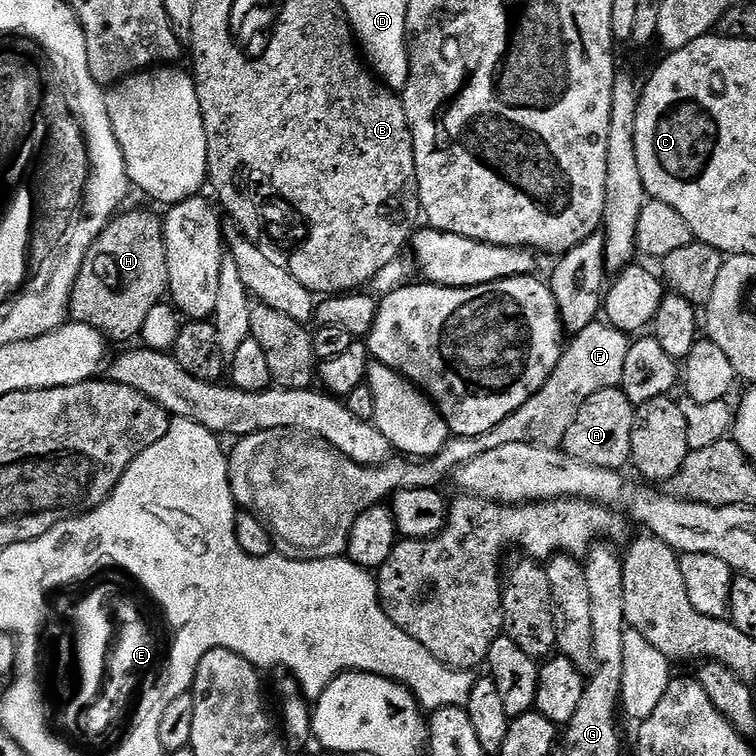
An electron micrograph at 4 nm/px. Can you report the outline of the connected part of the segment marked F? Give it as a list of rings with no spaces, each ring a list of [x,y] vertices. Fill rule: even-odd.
[[[597,322],[586,326],[586,330],[575,333],[567,341],[565,350],[560,355],[558,366],[554,366],[542,390],[538,390],[538,394],[534,394],[534,398],[530,398],[517,412],[510,414],[510,418],[503,420],[493,432],[487,432],[484,436],[452,438],[440,453],[420,463],[409,462],[404,458],[398,458],[400,460],[389,458],[379,466],[359,464],[341,452],[337,452],[336,449],[329,448],[323,442],[313,442],[311,439],[289,434],[283,428],[239,437],[233,443],[236,445],[230,448],[228,458],[232,497],[236,499],[241,509],[255,512],[267,524],[268,529],[272,532],[277,553],[297,560],[325,560],[335,556],[344,556],[348,551],[350,530],[354,530],[354,522],[358,522],[360,515],[373,508],[374,505],[387,501],[403,488],[409,486],[430,488],[439,485],[439,480],[447,472],[448,475],[455,473],[456,469],[470,462],[470,458],[486,450],[494,450],[498,446],[540,444],[543,448],[560,448],[566,438],[566,430],[570,430],[570,422],[574,422],[586,398],[590,398],[590,394],[598,394],[598,390],[621,387],[622,370],[626,367],[629,343],[629,337],[625,333],[618,331],[607,322]]]

